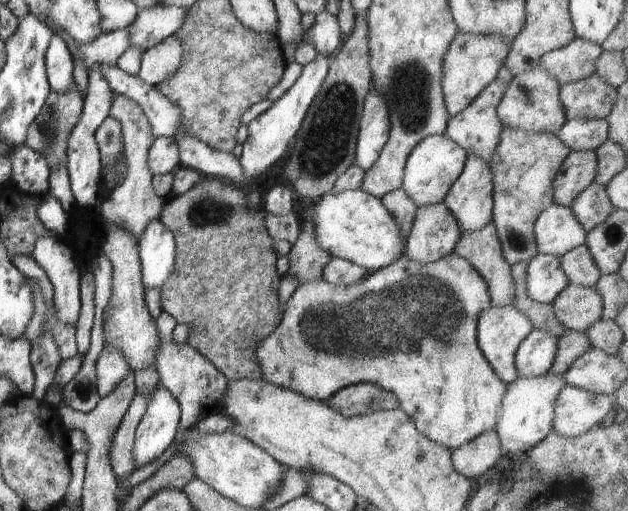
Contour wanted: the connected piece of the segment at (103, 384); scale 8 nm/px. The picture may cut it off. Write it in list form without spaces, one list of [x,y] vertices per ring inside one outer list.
[[[104,344],[101,356],[97,358],[97,394],[100,398],[105,398],[125,376],[129,373],[129,364],[125,356],[113,348]]]

